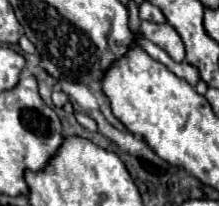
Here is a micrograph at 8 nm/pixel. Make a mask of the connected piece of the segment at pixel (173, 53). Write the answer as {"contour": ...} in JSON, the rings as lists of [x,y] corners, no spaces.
{"contour":[[[142,23],[140,29],[146,39],[156,43],[160,49],[164,49],[174,61],[184,61],[184,43],[170,23],[164,23],[164,25]]]}

